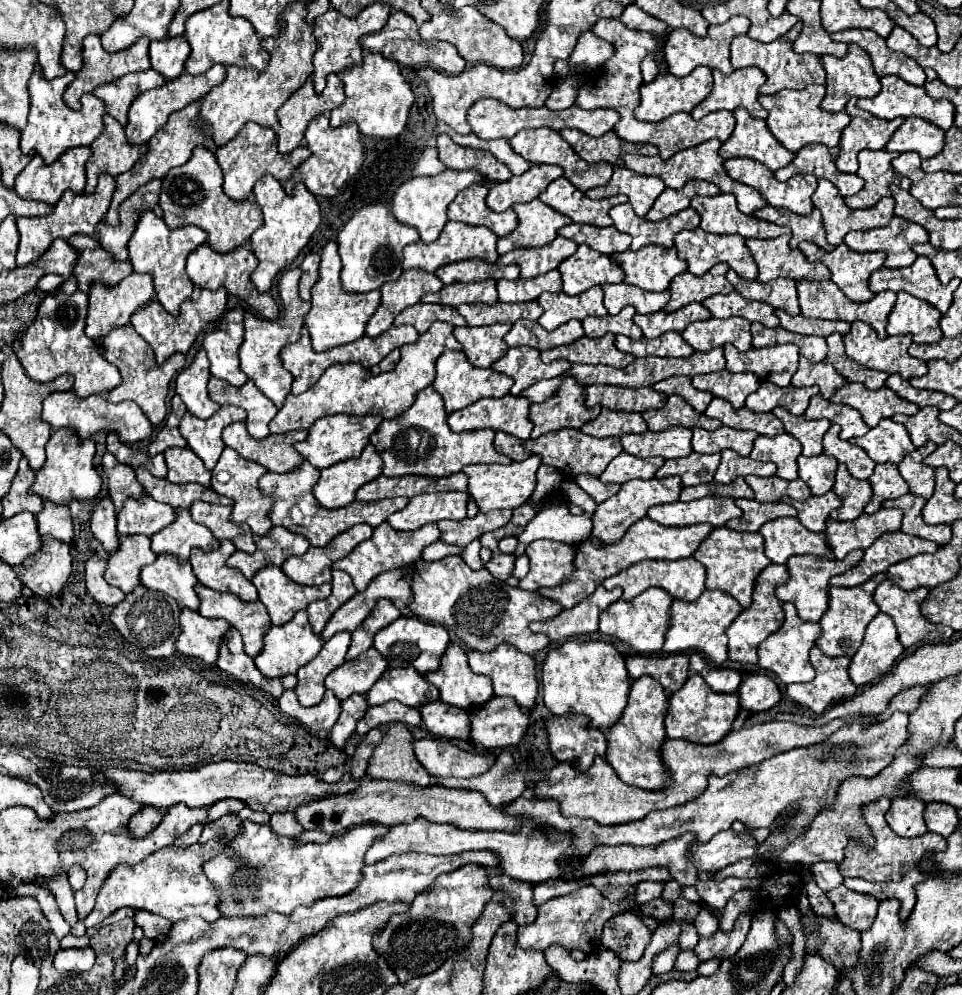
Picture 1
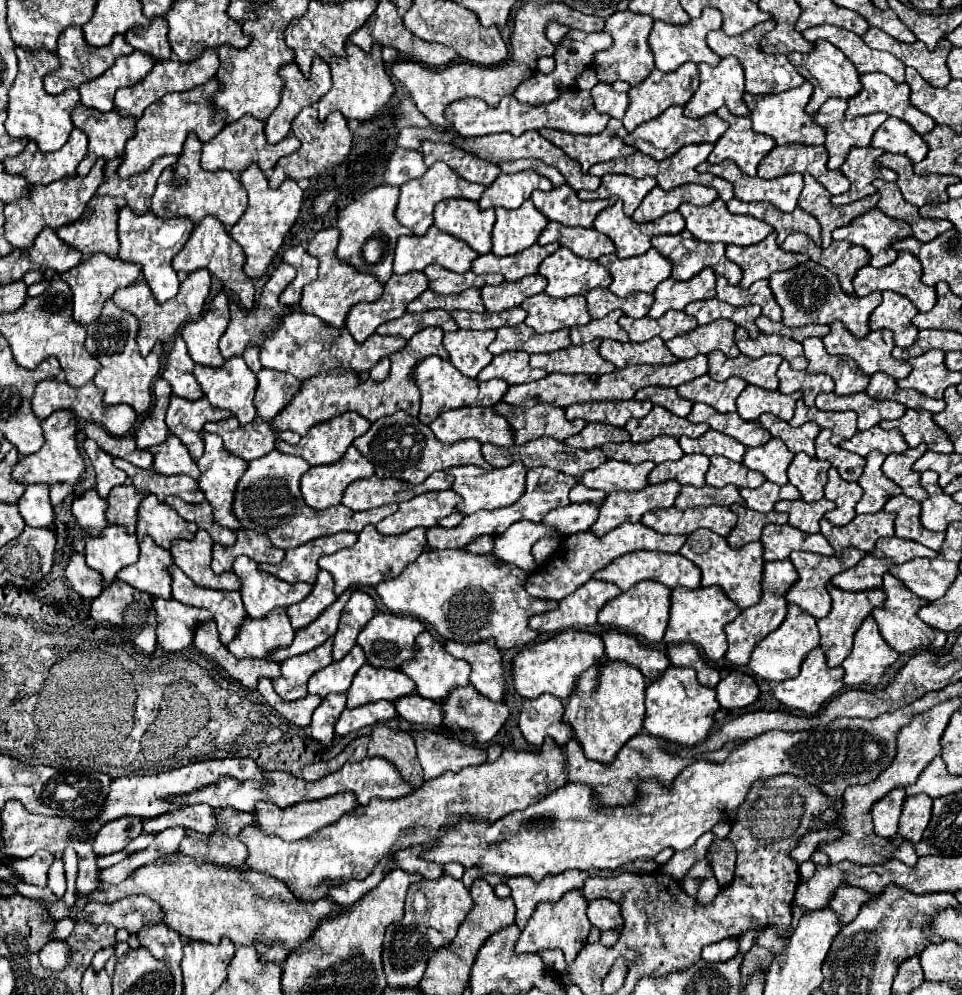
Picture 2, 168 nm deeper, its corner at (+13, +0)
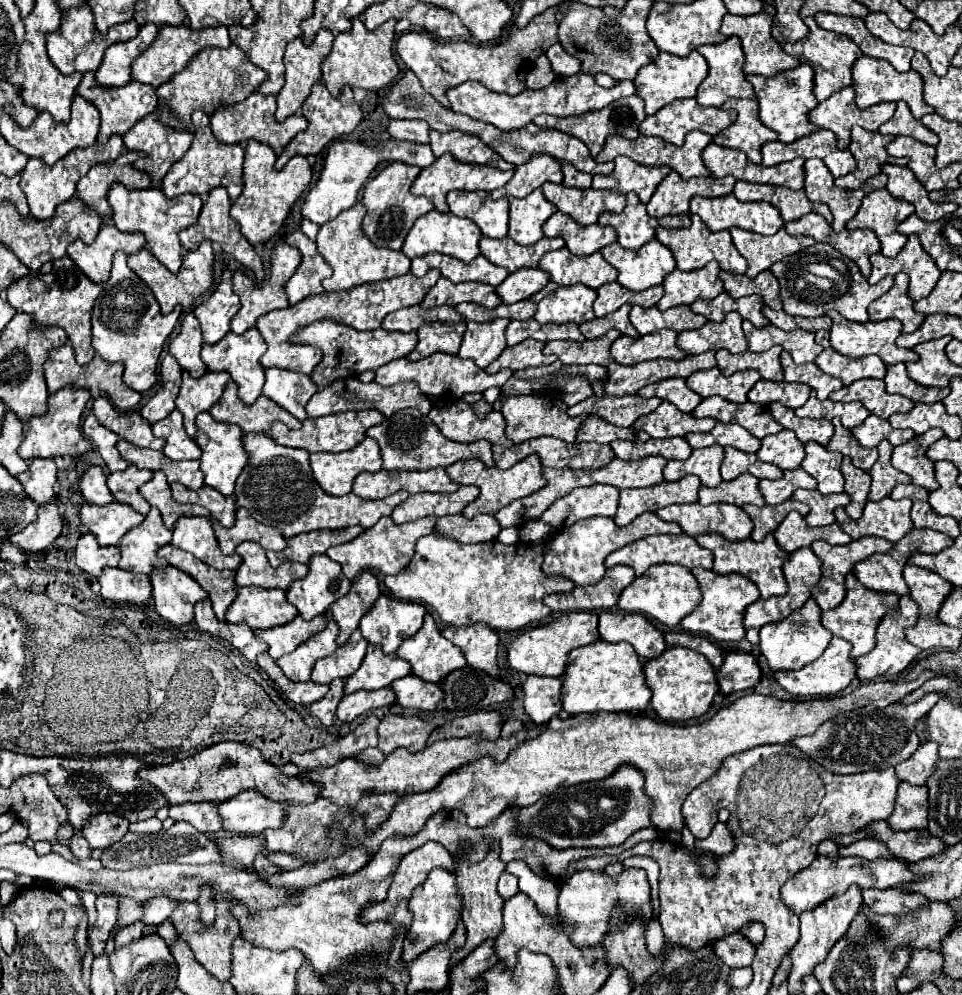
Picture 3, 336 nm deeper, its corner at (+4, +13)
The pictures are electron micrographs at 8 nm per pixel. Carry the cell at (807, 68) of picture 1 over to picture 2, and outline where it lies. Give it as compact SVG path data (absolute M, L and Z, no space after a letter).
M765 21L755 25L753 29L749 29L747 33L741 33L737 37L729 37L725 35L721 29L719 31L711 31L707 35L707 45L719 55L719 57L727 57L733 55L739 59L743 71L745 71L745 91L753 93L753 95L763 95L763 93L783 93L787 89L793 89L797 85L801 85L805 79L795 71L795 67L789 63L789 59L785 55L765 55L759 47L761 37L771 31L775 27L775 21Z

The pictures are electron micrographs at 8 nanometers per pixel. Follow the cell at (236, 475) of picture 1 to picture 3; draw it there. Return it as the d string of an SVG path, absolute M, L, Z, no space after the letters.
M202 412L196 418L196 426L198 426L198 436L196 436L196 444L202 450L202 458L200 458L200 470L204 472L204 480L208 486L216 488L218 492L222 492L224 496L232 496L234 492L234 482L240 476L242 468L248 464L248 452L244 452L244 444L242 444L242 432L236 424L220 424L216 422L208 412Z

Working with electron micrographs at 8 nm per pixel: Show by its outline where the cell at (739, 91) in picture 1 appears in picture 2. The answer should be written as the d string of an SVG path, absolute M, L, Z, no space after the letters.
M723 57L715 67L701 63L699 79L701 79L699 89L685 105L687 117L699 119L703 115L715 113L723 105L733 115L749 115L749 109L743 101L745 77L735 57Z

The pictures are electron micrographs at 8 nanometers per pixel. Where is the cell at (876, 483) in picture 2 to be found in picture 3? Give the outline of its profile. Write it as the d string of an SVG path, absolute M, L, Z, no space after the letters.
M884 440L882 444L878 444L878 452L880 452L880 456L870 470L870 476L872 476L872 488L870 488L870 494L868 494L870 502L878 502L882 498L890 496L890 492L896 484L912 482L912 478L908 474L896 470L890 464L890 454L892 454L892 444L890 442Z

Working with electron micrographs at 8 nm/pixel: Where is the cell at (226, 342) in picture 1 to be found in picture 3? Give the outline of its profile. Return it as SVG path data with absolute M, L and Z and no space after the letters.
M226 270L214 294L194 308L194 316L198 318L202 330L202 340L206 344L220 342L230 332L230 320L238 308L240 302L232 290L232 272Z

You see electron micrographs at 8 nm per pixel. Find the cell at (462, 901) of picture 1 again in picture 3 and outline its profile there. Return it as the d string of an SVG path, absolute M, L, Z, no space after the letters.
M442 868L432 870L428 874L428 878L414 888L414 894L412 894L410 902L408 902L408 908L414 914L414 920L412 920L412 926L406 932L402 952L404 952L404 960L412 962L424 950L428 950L430 946L434 946L438 942L446 942L450 938L450 934L454 932L456 924L460 922L462 896L458 894L454 872L448 872L448 870L442 870Z

